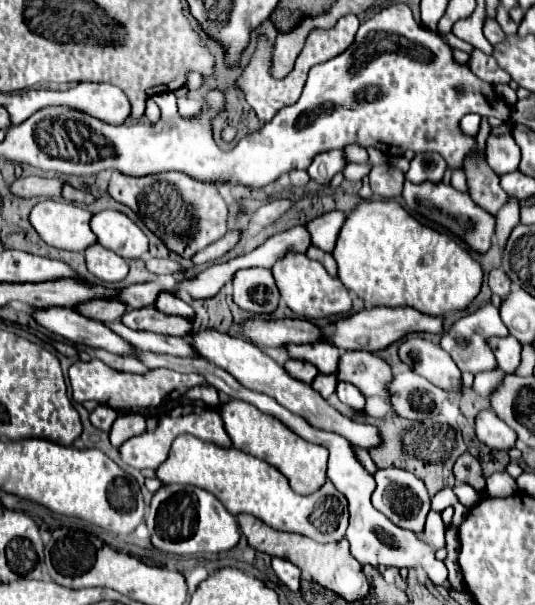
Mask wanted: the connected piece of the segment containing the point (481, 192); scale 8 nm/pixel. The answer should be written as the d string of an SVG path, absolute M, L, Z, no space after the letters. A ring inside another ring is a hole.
M484 117L481 119L480 129L476 136L476 149L466 155L462 163L462 171L466 173L468 193L474 199L474 203L478 203L488 213L496 215L496 211L508 199L508 195L500 187L498 175L488 167L484 159L484 147L490 132L490 125Z

